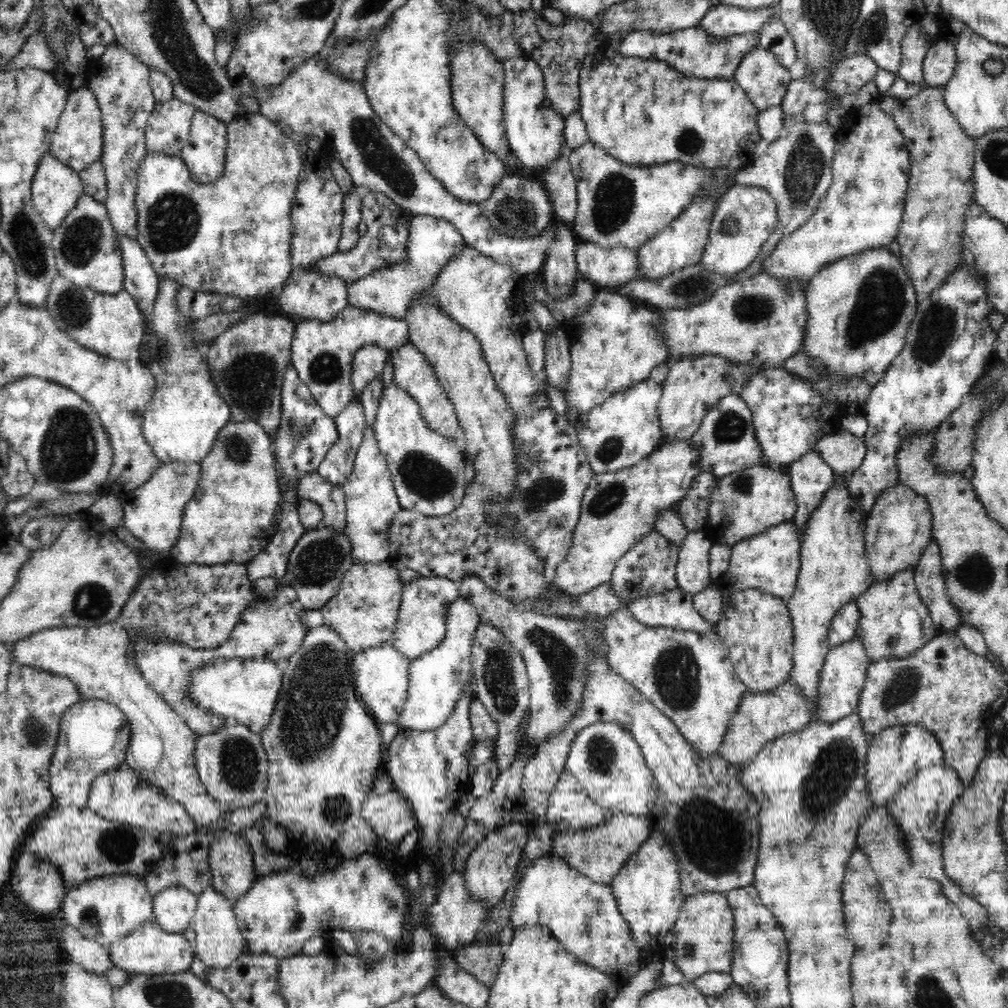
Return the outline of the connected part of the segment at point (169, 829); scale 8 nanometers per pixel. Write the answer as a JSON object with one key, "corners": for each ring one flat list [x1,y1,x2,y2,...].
{"corners":[[126,763,96,778,89,792,87,806,109,821,136,826,148,832,148,840,156,840,160,834,165,833,172,834,175,840,176,837,184,837,196,831,194,821,188,818,184,806,168,795,162,796,162,789,144,786]]}

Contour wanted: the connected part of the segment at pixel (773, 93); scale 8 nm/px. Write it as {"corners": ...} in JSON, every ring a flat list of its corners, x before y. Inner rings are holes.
{"corners":[[758,44,740,58,733,80,744,89,758,111,764,111,784,101,791,78,776,55]]}

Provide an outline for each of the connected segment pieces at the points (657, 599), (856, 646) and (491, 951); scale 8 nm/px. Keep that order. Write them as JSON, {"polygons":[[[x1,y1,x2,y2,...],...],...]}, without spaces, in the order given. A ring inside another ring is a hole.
{"polygons":[[[676,588,664,593,651,593,628,604,632,615,644,625,666,625,676,630,707,635,716,630,693,606,693,596]],[[857,638,840,644,830,650,818,674,818,690,816,690,816,705,819,708,819,721,832,723,857,712,859,698,865,685,868,665,872,662]],[[498,942,470,944,452,952,456,962,476,980,491,987,503,962,503,949]]]}

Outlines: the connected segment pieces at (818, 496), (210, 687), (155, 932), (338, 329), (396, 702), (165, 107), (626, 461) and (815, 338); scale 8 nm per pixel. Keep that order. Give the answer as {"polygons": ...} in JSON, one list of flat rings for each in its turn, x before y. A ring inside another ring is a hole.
{"polygons":[[[815,447,796,459,796,462,791,462,788,468,791,488,797,500,793,523,802,537,804,522,808,520,812,510,816,510,816,506,822,502,824,492,832,486,837,477]],[[218,659,205,667,192,671,189,695,204,710,212,711,224,720,242,724,252,733,263,735,272,722,279,692,283,685,283,672,276,661,254,659]],[[155,921,139,926,126,938,113,944,109,953,113,965,116,967,134,975,147,974,152,976,190,971,195,957,190,941,184,933,169,933]],[[348,305,328,322,299,320,291,340,291,362,299,380,308,385,324,414,334,418,358,398,354,394,352,380,355,354,368,345,391,350,408,343,409,326,405,318,394,318]],[[392,641,352,654,350,671,355,693,377,725,399,722,407,699,410,663,411,660,401,654]],[[180,100,155,103,145,134,147,150,181,154,188,143,196,112,196,108]],[[648,378,614,392,604,402,580,416,575,429,595,474,634,466,664,441,659,417,662,393,663,385]],[[889,245,860,250,822,266,807,284,808,320,803,351,840,377,858,377,871,386,884,377,892,360,906,344,907,330,915,317,916,291,906,269]]]}

